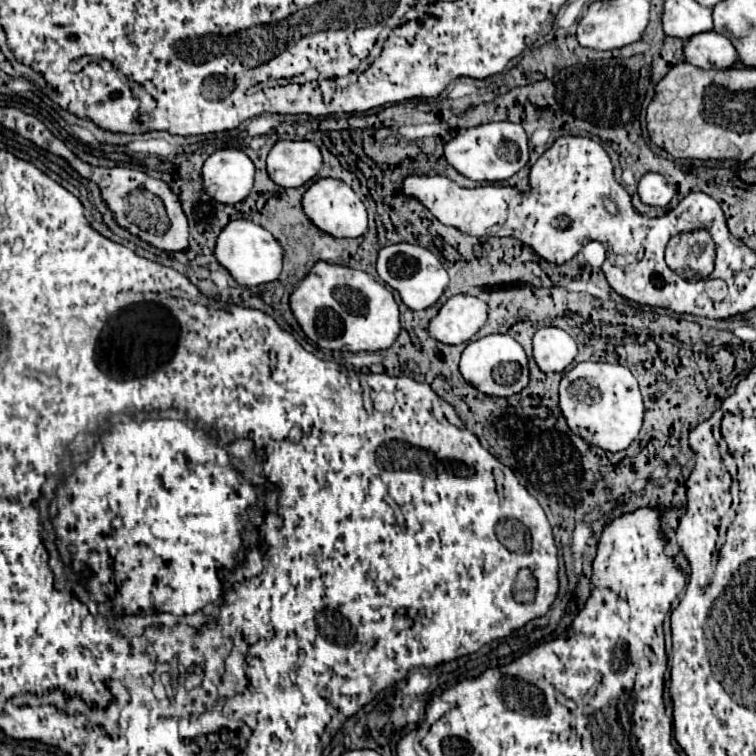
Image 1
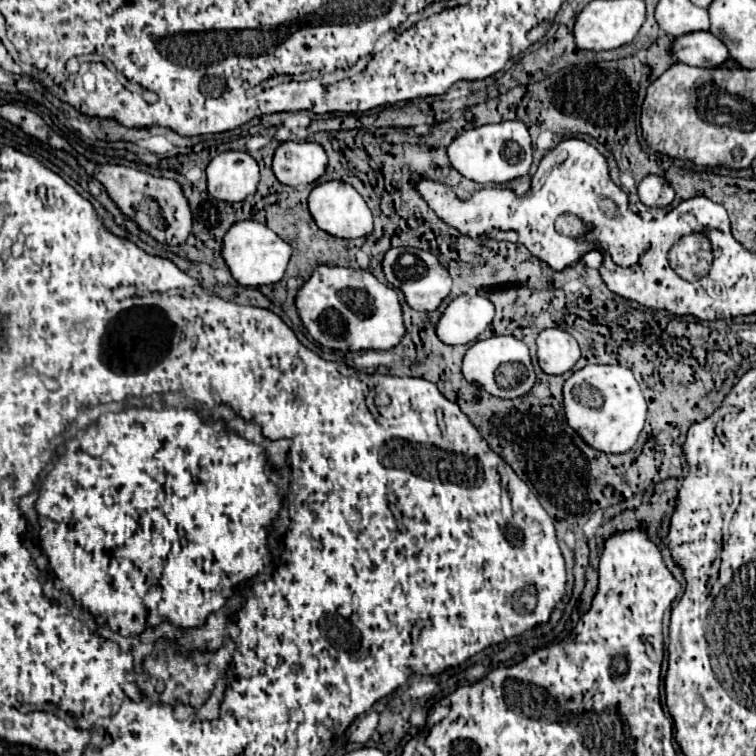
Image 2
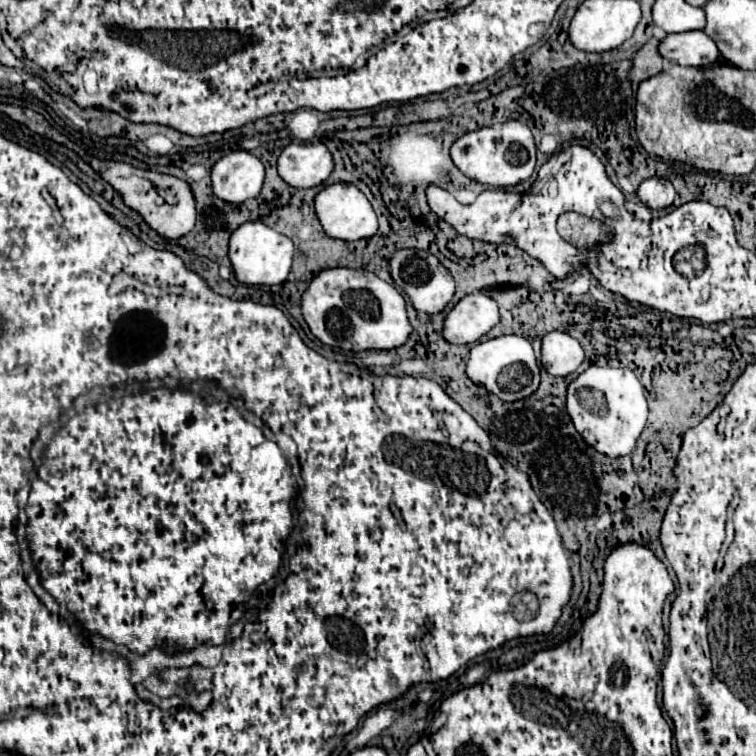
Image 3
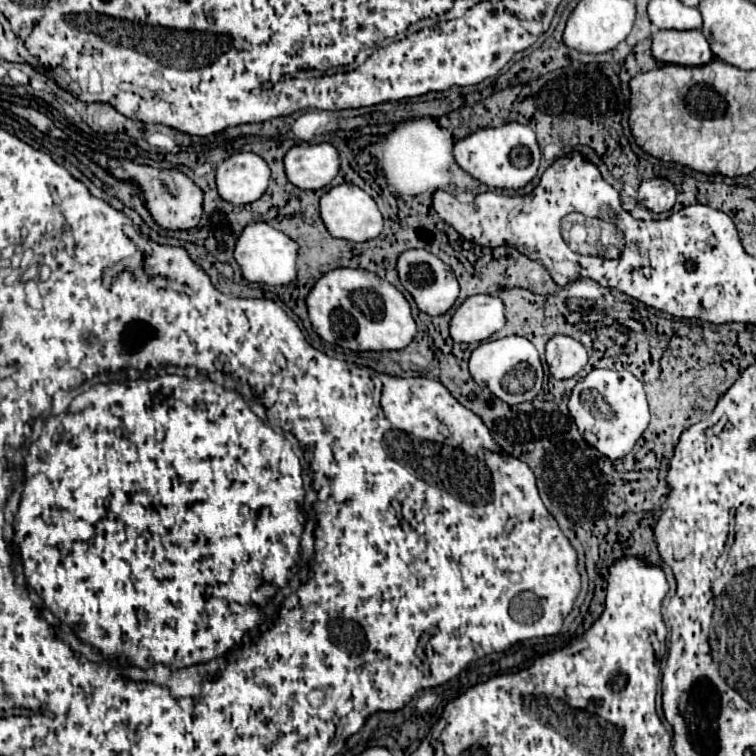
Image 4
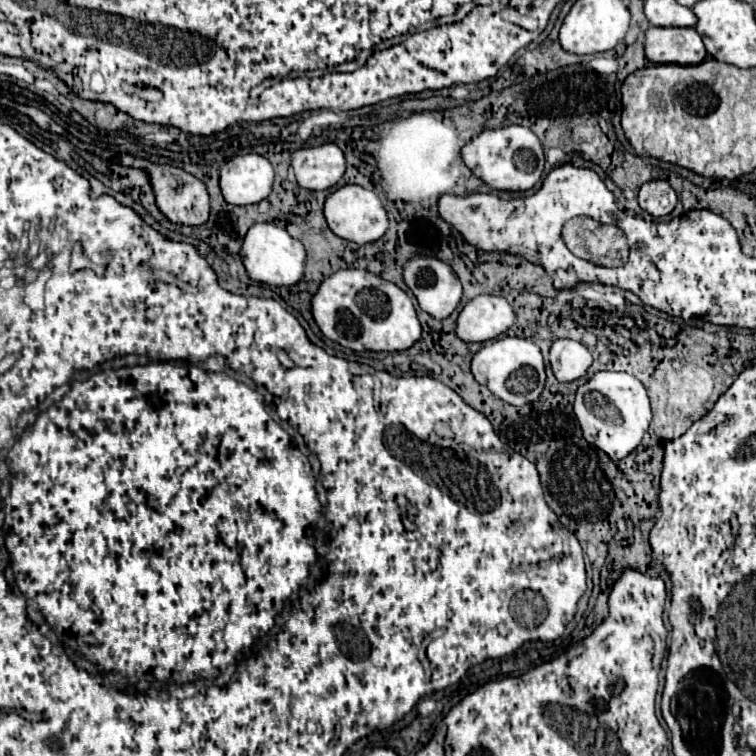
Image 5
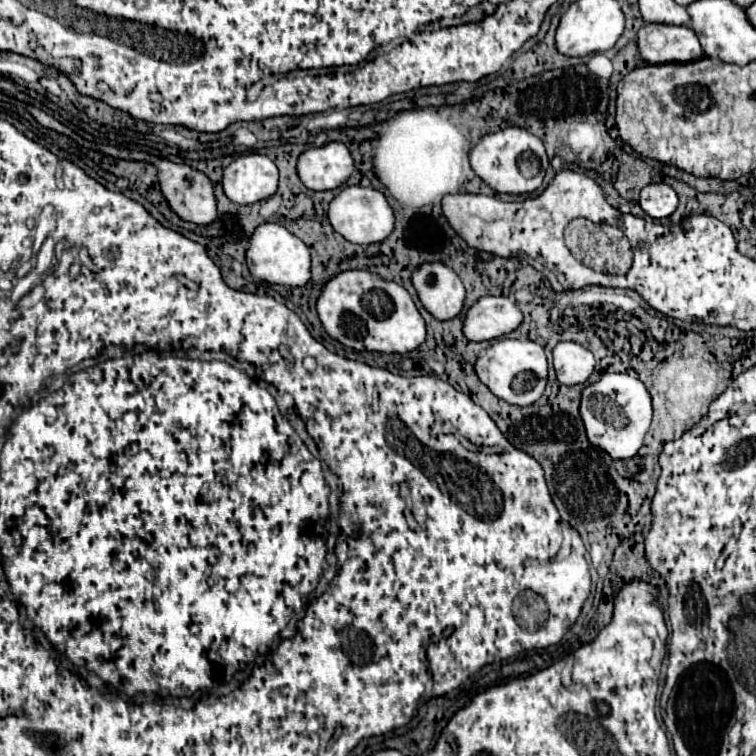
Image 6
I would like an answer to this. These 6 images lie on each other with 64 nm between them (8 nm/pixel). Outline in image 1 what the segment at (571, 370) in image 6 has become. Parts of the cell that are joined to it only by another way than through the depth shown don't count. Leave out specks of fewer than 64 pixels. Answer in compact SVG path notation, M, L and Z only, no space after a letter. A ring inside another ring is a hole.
M544 326L532 338L534 360L542 372L564 372L576 358L576 342L562 328Z

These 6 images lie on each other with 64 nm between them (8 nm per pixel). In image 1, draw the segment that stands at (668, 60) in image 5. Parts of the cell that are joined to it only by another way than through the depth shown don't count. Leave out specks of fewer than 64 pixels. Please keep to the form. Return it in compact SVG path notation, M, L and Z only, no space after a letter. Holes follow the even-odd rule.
M714 30L692 36L684 44L684 58L686 62L698 68L714 68L714 70L728 70L732 68L732 64L740 60L734 44Z

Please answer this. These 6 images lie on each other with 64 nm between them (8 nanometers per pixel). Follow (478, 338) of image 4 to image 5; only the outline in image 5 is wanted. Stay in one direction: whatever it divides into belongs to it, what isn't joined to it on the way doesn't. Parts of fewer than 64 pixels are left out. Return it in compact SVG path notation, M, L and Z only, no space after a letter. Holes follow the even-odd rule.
M476 296L458 314L456 336L464 342L486 342L514 324L514 310L502 296Z

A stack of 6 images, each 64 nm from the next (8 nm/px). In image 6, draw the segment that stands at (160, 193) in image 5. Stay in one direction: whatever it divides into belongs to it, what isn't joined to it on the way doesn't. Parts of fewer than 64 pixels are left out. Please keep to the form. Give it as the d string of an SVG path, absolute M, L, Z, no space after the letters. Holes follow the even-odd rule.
M153 155L148 156L147 163L154 164L158 170L158 182L160 182L160 190L164 200L168 202L170 210L186 222L192 224L210 224L216 216L216 200L214 200L214 188L208 180L206 174L202 172L194 172L194 168L186 166L186 164L174 164L170 160Z

